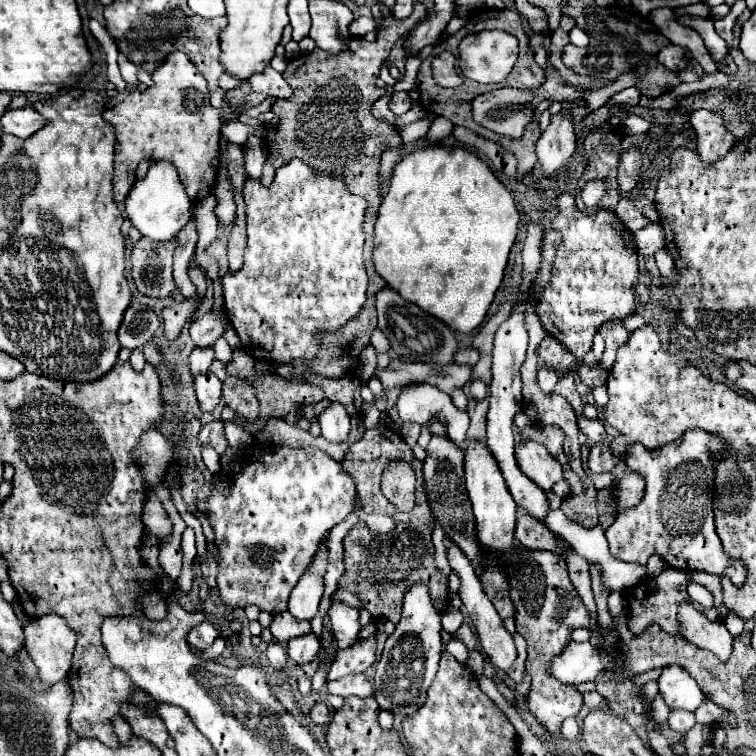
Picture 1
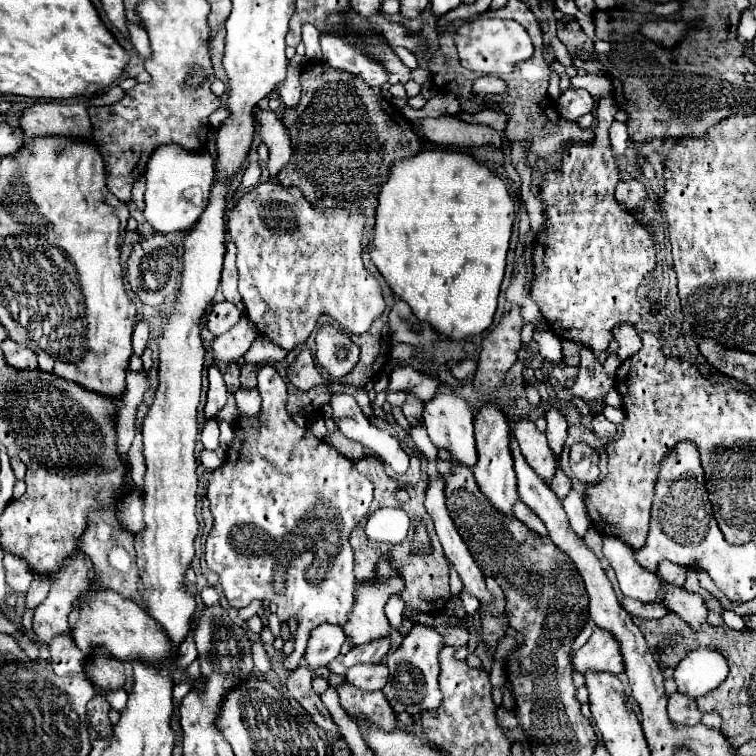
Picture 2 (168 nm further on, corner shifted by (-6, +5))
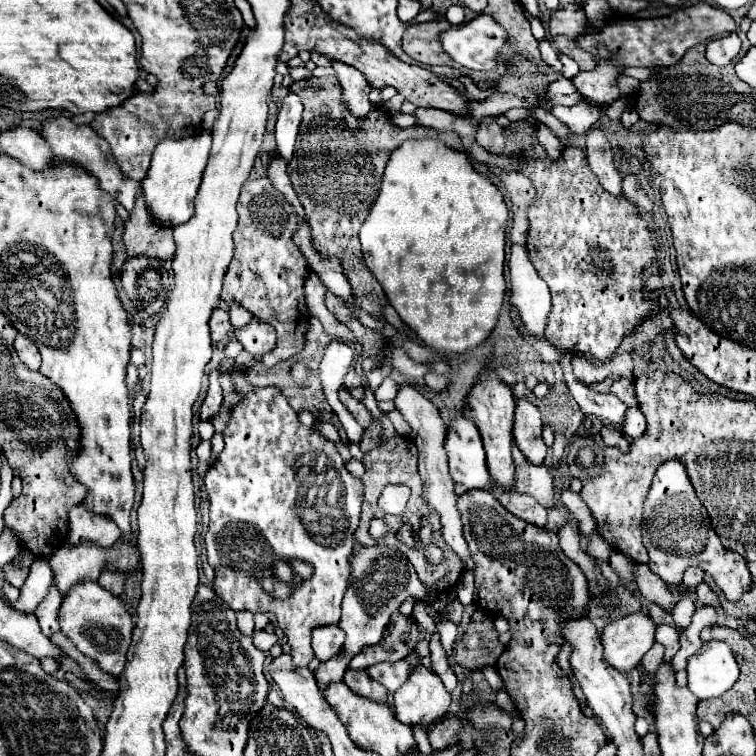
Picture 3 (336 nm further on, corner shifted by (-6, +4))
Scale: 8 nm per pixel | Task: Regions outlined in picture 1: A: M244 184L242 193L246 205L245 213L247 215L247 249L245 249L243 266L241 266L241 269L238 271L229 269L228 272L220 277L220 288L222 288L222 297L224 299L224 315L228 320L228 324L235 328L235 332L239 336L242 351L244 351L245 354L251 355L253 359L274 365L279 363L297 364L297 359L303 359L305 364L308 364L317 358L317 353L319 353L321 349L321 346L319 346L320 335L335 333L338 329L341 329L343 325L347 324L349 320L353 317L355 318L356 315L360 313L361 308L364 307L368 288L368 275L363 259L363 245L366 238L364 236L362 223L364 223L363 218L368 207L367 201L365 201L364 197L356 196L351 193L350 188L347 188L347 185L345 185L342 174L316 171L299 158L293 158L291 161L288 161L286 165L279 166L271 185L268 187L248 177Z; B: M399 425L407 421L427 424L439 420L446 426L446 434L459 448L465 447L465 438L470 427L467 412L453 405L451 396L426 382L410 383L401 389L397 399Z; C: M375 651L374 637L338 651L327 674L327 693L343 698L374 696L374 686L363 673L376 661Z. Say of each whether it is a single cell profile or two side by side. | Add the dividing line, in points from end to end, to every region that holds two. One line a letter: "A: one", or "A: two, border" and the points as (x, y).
A: one
B: one
C: two, border (362, 673), (344, 674), (339, 678), (327, 680)

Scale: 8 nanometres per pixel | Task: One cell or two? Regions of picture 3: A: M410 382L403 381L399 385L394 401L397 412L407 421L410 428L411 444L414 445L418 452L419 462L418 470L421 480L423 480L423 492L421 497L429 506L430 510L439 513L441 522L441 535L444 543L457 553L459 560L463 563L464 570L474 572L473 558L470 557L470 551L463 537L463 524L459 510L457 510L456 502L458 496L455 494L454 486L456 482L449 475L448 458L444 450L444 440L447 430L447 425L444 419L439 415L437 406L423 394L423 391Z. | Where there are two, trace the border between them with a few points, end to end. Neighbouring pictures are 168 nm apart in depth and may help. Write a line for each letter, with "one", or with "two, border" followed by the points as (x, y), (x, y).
A: one

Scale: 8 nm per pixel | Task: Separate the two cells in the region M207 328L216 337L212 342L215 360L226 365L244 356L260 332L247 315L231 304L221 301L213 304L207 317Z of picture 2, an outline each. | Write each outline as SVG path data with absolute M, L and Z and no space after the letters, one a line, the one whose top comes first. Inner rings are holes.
M221 301L213 304L207 317L207 328L216 337L233 328L242 318L242 312L229 301Z
M242 315L233 328L214 338L212 351L215 360L220 361L222 365L237 361L239 357L244 356L249 351L253 341L259 335L260 332L255 324L248 320L247 315Z

